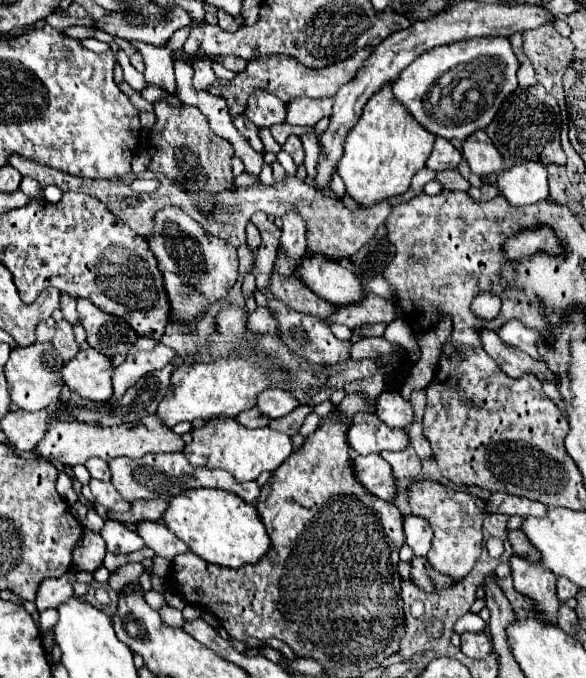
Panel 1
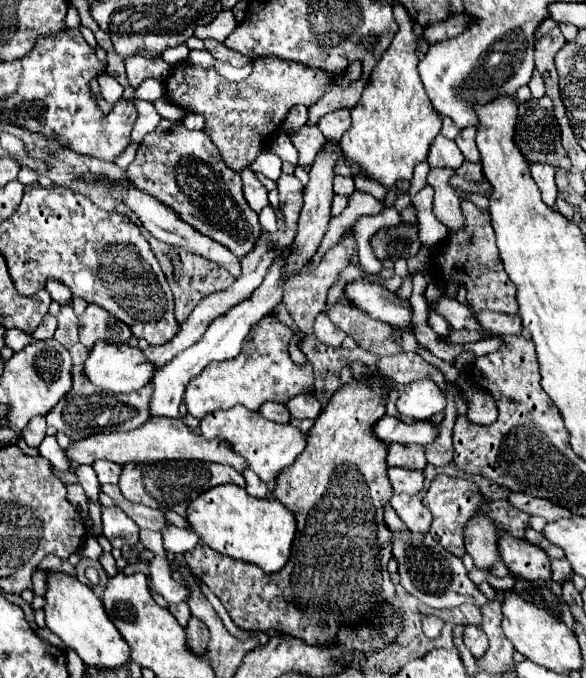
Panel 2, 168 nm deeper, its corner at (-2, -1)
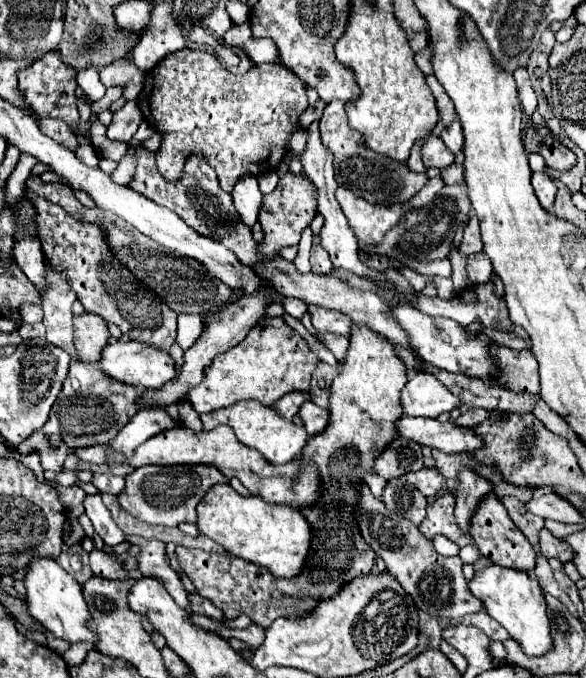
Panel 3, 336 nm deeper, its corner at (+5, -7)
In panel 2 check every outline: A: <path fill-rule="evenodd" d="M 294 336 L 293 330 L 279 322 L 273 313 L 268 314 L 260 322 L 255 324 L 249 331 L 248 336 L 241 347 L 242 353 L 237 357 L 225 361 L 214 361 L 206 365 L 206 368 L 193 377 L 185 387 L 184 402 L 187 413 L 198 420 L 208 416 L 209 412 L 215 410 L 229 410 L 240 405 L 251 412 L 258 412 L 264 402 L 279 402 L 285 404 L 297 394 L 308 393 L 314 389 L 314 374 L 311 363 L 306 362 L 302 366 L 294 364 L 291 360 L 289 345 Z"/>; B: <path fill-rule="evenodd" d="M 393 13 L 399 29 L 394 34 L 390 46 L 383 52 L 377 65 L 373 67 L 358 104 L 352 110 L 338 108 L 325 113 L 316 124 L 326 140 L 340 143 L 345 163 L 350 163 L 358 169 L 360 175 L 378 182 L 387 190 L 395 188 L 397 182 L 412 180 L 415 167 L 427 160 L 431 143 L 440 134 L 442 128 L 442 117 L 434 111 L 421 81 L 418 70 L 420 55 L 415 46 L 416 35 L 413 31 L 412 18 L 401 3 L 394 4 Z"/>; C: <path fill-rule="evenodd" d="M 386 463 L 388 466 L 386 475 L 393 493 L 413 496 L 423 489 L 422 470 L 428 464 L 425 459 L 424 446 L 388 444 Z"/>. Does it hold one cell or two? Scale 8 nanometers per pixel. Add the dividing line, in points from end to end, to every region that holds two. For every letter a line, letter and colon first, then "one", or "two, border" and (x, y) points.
A: one
B: two, border (350, 110), (350, 123), (342, 134), (340, 142)
C: two, border (388, 467), (399, 465), (411, 470), (421, 471)

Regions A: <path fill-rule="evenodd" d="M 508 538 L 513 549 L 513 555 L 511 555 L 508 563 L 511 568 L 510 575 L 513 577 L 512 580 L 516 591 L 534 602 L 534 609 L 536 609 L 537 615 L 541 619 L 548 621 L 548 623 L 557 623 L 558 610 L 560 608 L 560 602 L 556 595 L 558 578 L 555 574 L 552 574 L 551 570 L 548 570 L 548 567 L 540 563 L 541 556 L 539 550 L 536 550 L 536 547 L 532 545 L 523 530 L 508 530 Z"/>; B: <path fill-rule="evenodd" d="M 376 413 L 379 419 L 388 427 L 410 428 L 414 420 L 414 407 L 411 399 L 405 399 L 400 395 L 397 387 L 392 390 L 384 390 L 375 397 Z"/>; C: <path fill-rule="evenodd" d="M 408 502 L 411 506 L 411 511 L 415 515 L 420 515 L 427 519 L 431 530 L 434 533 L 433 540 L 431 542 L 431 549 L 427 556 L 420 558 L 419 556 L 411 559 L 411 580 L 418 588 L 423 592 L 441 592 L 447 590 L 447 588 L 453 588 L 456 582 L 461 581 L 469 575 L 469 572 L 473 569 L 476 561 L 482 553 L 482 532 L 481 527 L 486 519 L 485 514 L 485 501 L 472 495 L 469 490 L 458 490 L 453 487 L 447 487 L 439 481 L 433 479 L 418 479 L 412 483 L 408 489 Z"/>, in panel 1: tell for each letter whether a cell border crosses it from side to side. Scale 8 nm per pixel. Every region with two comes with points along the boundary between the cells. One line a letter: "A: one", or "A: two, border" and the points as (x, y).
A: two, border (513, 554), (518, 554), (529, 561), (539, 562)
B: one
C: two, border (426, 556), (426, 560), (436, 570), (446, 574), (455, 582)

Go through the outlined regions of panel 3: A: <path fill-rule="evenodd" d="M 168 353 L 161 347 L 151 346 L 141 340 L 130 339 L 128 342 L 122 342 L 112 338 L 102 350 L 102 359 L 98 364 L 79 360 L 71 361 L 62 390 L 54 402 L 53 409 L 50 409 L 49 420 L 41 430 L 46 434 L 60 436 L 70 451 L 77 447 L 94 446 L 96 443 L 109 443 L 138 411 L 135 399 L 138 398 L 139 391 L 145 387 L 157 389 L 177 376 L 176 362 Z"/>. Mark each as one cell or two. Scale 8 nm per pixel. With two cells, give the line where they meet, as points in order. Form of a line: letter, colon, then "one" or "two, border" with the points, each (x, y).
A: two, border (98, 364), (102, 370), (113, 378), (129, 383), (138, 391)

